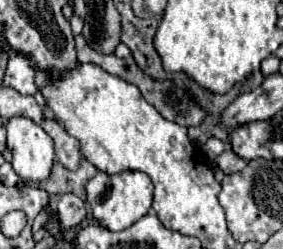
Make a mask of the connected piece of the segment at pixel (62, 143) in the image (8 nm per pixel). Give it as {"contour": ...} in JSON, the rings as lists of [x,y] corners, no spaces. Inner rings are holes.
{"contour":[[[45,118],[41,126],[55,142],[55,158],[57,158],[57,162],[61,162],[69,170],[77,170],[79,160],[81,160],[79,142],[73,136],[69,136],[67,130],[63,130],[63,126],[59,126],[59,122],[53,120],[53,118]]]}

